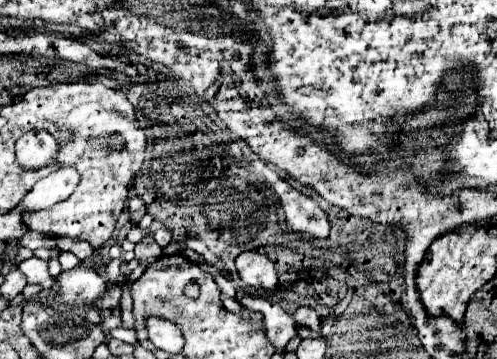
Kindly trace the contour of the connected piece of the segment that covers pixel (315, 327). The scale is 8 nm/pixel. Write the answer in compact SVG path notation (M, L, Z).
M302 306L292 316L294 316L294 322L296 322L298 328L306 328L310 332L318 332L320 330L320 316L310 308Z

